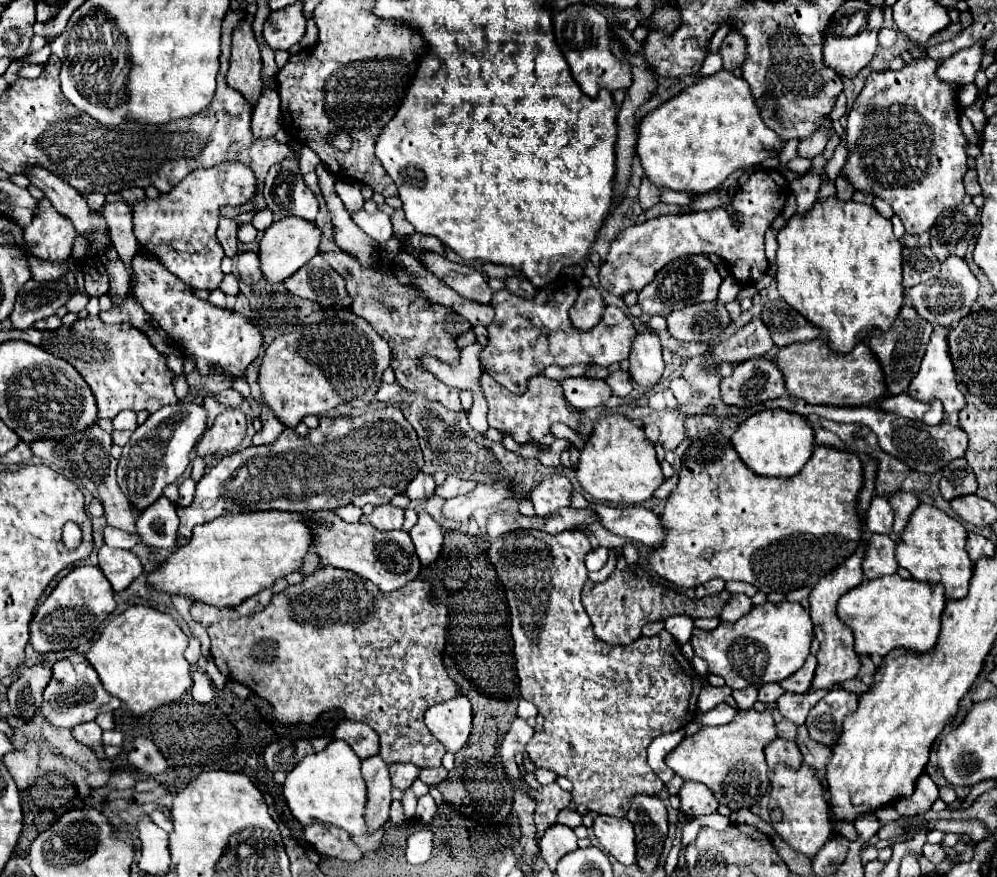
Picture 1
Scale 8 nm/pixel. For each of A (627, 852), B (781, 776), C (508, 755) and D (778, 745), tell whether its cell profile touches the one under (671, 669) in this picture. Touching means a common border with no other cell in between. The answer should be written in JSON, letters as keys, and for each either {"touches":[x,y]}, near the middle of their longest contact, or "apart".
{"A":{"touches":[611,815]},"B":"apart","C":{"touches":[529,741]},"D":"apart"}

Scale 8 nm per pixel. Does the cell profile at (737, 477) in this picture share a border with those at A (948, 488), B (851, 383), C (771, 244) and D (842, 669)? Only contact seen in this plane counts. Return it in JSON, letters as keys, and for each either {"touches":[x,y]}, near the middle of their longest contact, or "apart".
{"A":"apart","B":"apart","C":"apart","D":{"touches":[842,562]}}

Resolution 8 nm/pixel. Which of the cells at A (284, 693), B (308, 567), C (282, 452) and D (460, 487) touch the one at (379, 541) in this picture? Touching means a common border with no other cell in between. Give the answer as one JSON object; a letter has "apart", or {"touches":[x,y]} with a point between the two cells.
{"A":{"touches":[367,579]},"B":{"touches":[317,556]},"C":{"touches":[317,510]},"D":"apart"}

